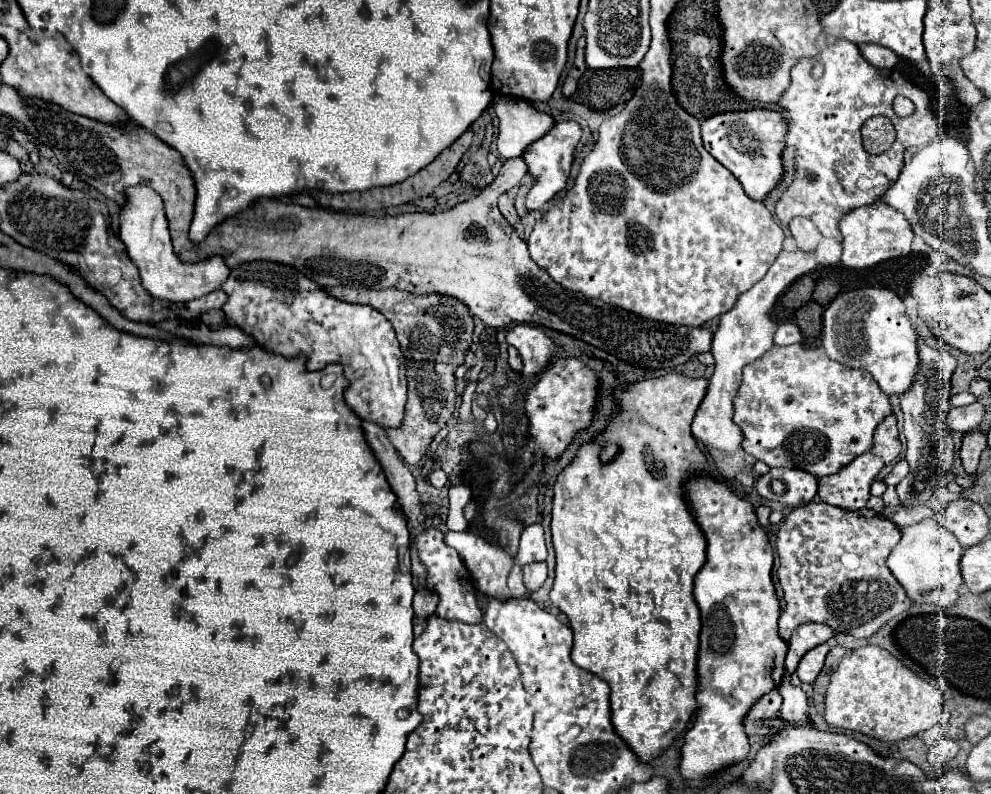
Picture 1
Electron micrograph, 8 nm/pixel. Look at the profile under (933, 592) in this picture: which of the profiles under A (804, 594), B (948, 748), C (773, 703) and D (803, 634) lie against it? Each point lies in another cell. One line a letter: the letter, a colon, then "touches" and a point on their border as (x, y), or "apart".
A: touches (892, 573)
B: apart
C: apart
D: apart

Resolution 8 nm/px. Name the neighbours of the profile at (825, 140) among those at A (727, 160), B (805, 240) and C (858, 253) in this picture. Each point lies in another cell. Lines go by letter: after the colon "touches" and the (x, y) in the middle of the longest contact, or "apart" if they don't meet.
A: touches (786, 125)
B: touches (809, 220)
C: touches (857, 207)

